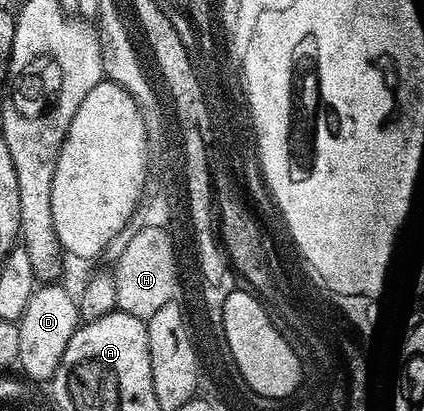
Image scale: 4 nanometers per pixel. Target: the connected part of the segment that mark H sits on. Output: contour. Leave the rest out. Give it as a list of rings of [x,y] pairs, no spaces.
[[[147,226],[139,227],[139,232],[134,232],[126,240],[126,245],[122,248],[122,253],[118,256],[118,261],[112,267],[112,275],[114,277],[114,286],[116,290],[116,308],[119,312],[127,312],[139,318],[147,318],[152,314],[158,313],[158,304],[166,301],[170,297],[172,290],[175,289],[174,264],[171,264],[171,255],[175,252],[175,245],[171,237],[160,236],[159,231],[151,231]]]

